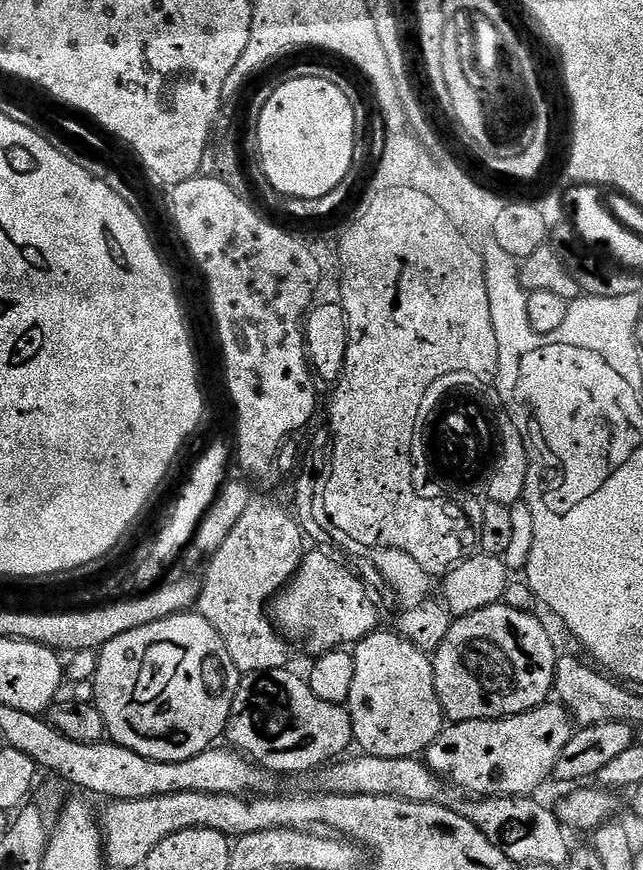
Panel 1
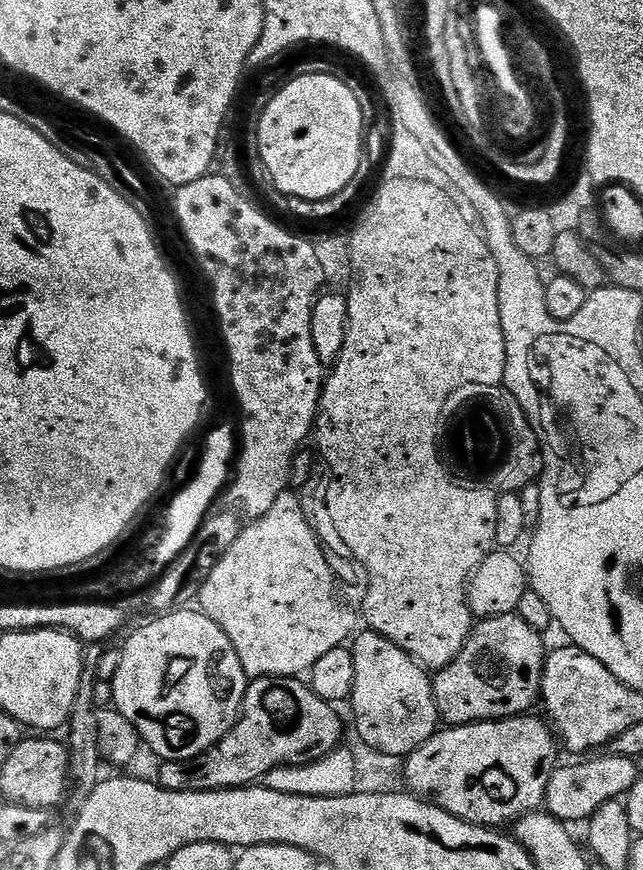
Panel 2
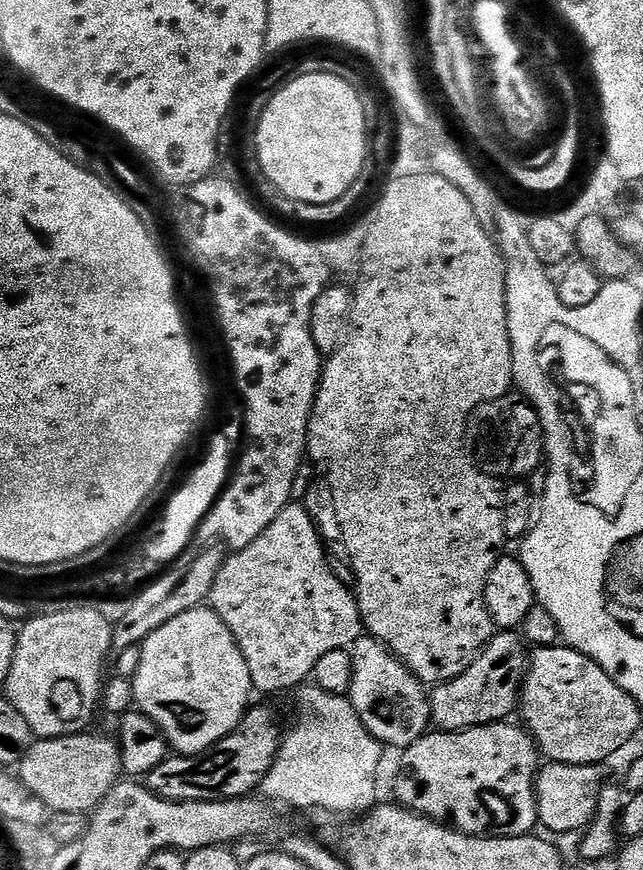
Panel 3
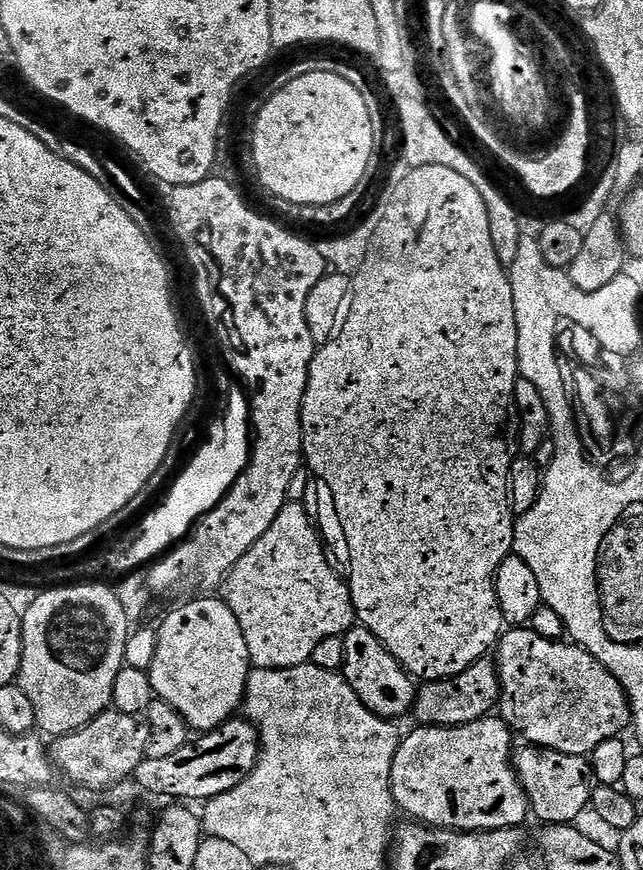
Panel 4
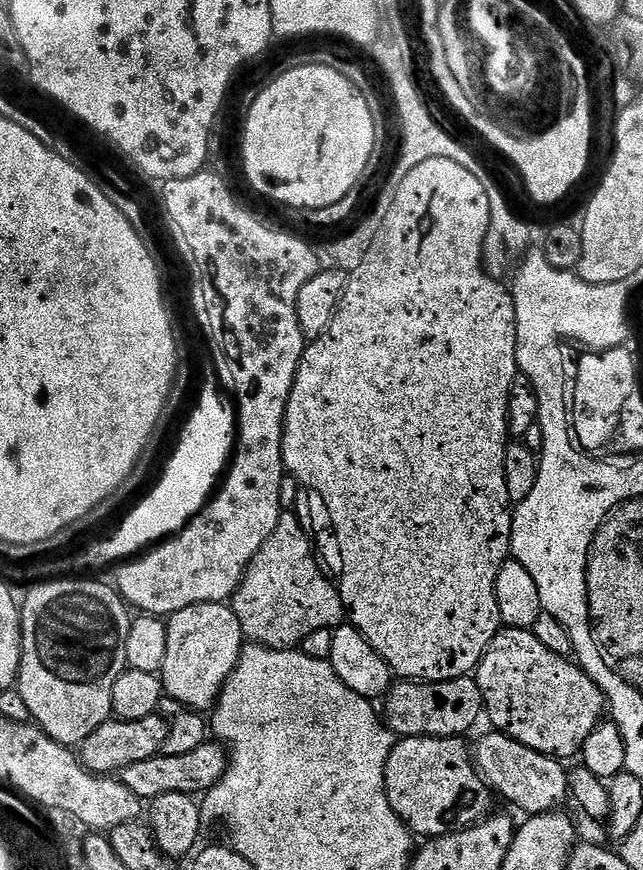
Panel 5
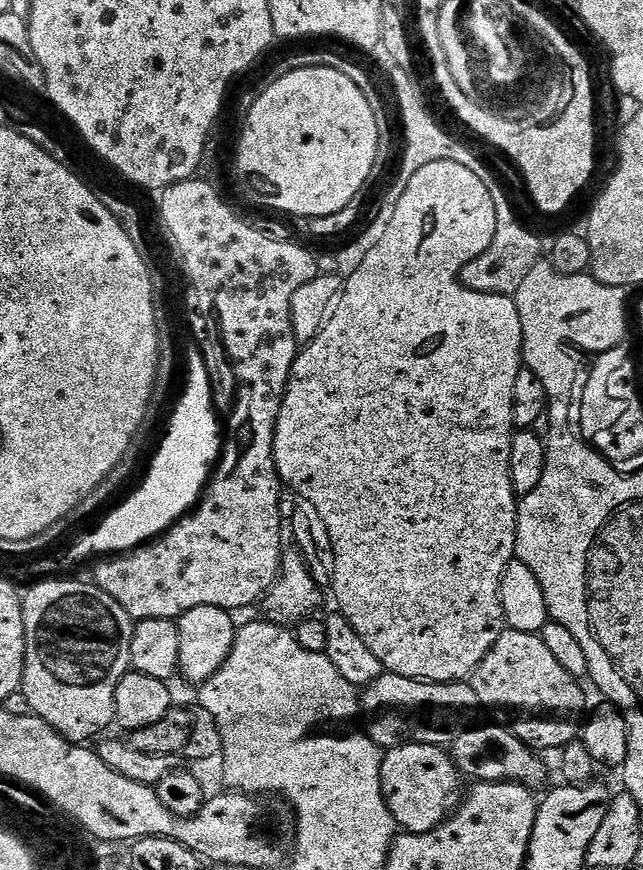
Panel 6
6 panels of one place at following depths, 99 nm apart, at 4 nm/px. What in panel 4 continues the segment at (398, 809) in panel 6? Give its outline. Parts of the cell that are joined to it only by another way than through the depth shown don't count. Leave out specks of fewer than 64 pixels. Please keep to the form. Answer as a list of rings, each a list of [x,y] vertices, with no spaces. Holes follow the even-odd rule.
[[[489,714],[482,717],[481,720],[475,720],[474,722],[470,722],[469,724],[460,724],[457,728],[438,728],[435,726],[420,726],[417,727],[417,732],[412,732],[403,737],[400,741],[400,745],[398,746],[398,750],[394,754],[394,766],[392,767],[392,793],[394,794],[394,798],[396,799],[396,807],[399,809],[401,813],[409,812],[412,815],[411,819],[413,821],[419,822],[424,826],[431,826],[434,828],[443,828],[445,830],[455,830],[461,834],[466,832],[502,832],[505,830],[516,830],[516,827],[519,826],[520,823],[523,822],[524,819],[529,819],[530,809],[528,806],[528,795],[525,794],[524,788],[520,784],[520,779],[516,777],[516,770],[514,767],[514,743],[512,744],[512,740],[514,741],[514,733],[511,728],[508,727],[507,724],[504,723],[503,719],[499,715]]]

